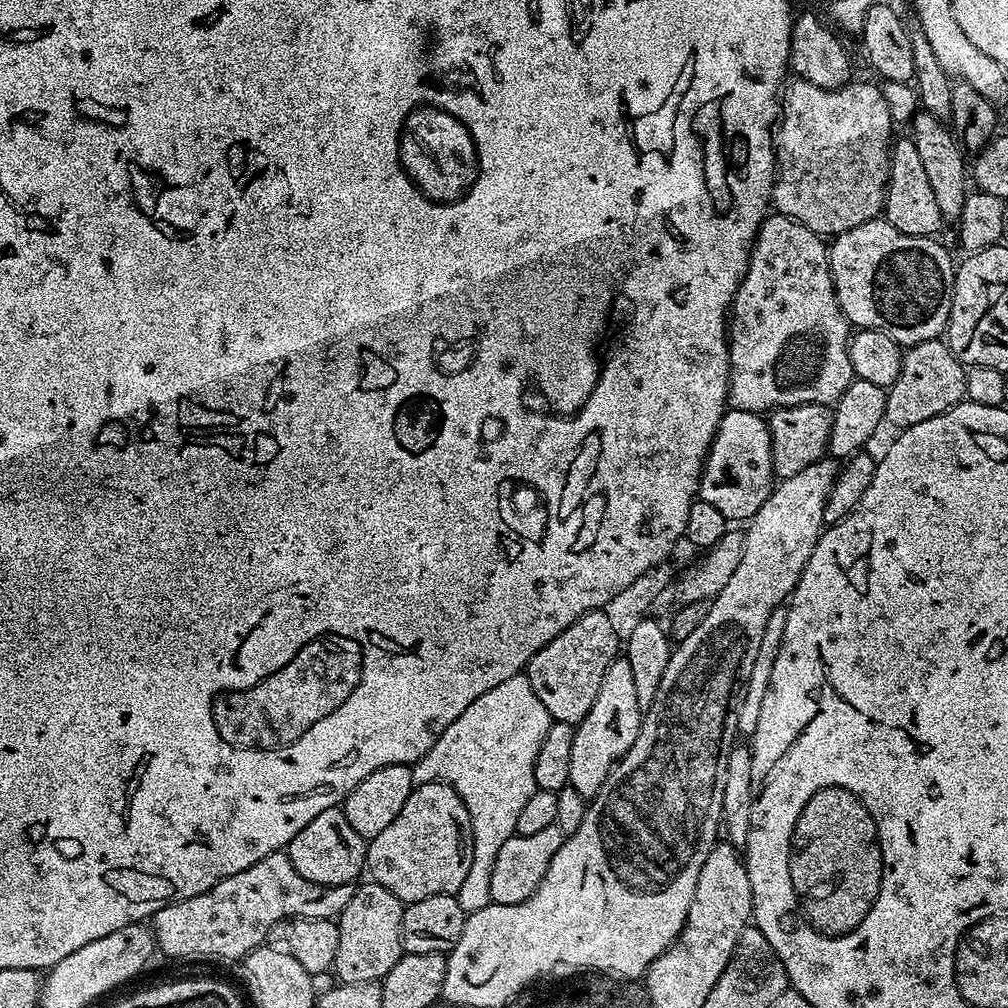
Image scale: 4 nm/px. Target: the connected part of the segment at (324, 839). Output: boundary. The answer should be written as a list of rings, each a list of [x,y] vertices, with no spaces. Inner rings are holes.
[[[337,806],[322,810],[318,818],[306,822],[306,826],[302,826],[298,834],[294,834],[286,851],[290,862],[294,862],[294,870],[298,870],[302,878],[326,886],[338,886],[353,883],[357,879],[355,876],[365,871],[368,845],[362,834],[358,834],[358,830],[350,826],[343,807]]]

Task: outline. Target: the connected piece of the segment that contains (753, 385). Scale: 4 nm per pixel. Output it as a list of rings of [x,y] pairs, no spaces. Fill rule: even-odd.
[[[769,214],[764,217],[762,226],[756,235],[756,243],[752,245],[752,257],[748,259],[748,269],[738,286],[736,296],[732,299],[730,309],[730,323],[726,328],[728,337],[728,404],[738,410],[750,410],[761,414],[771,413],[777,408],[802,406],[803,404],[835,405],[836,400],[853,382],[848,341],[850,339],[850,325],[838,306],[838,298],[832,281],[832,271],[828,261],[829,245],[825,237],[818,235],[814,230],[802,226],[802,222],[791,220],[788,216]]]

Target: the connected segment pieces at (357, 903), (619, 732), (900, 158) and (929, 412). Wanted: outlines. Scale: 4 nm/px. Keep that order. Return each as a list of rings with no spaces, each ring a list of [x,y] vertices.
[[[375,882],[360,884],[354,898],[346,905],[346,910],[338,918],[338,954],[332,968],[336,980],[345,984],[383,980],[390,970],[405,955],[402,942],[402,918],[405,903],[399,900],[386,886]]]
[[[618,658],[610,662],[610,670],[602,678],[602,686],[598,686],[598,698],[594,698],[594,706],[590,706],[590,714],[575,725],[574,746],[570,749],[569,785],[578,790],[586,798],[591,798],[602,790],[607,782],[610,770],[634,746],[634,738],[638,738],[642,710],[638,706],[638,694],[634,690],[634,673],[630,671],[630,662],[626,658]]]
[[[897,139],[890,148],[888,165],[888,186],[884,193],[883,219],[889,220],[902,234],[915,236],[937,235],[936,231],[945,223],[938,210],[938,201],[934,198],[934,190],[926,179],[926,170],[922,167],[922,157],[918,154],[915,139]]]
[[[937,338],[918,342],[905,351],[902,370],[892,387],[887,389],[885,421],[896,430],[918,426],[926,418],[934,418],[950,410],[965,399],[966,368],[960,359],[950,351],[943,339]]]

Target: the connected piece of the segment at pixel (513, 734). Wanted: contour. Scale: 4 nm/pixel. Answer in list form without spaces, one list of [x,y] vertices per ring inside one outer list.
[[[527,674],[506,678],[494,690],[486,690],[482,698],[474,698],[442,730],[438,742],[411,765],[413,785],[450,785],[470,814],[474,854],[466,882],[454,894],[466,914],[492,903],[490,870],[494,870],[494,858],[498,858],[498,850],[502,850],[506,838],[516,835],[520,811],[530,794],[538,790],[534,782],[534,758],[538,758],[538,750],[542,750],[542,741],[553,722],[546,706],[538,702],[538,694],[534,694]]]

